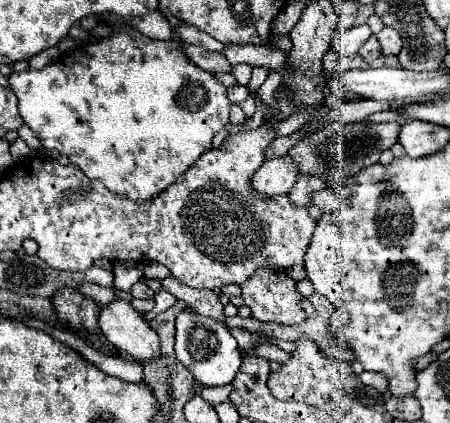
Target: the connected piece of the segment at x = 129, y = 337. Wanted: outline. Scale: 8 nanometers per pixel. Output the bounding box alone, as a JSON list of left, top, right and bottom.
[98,300,160,362]

